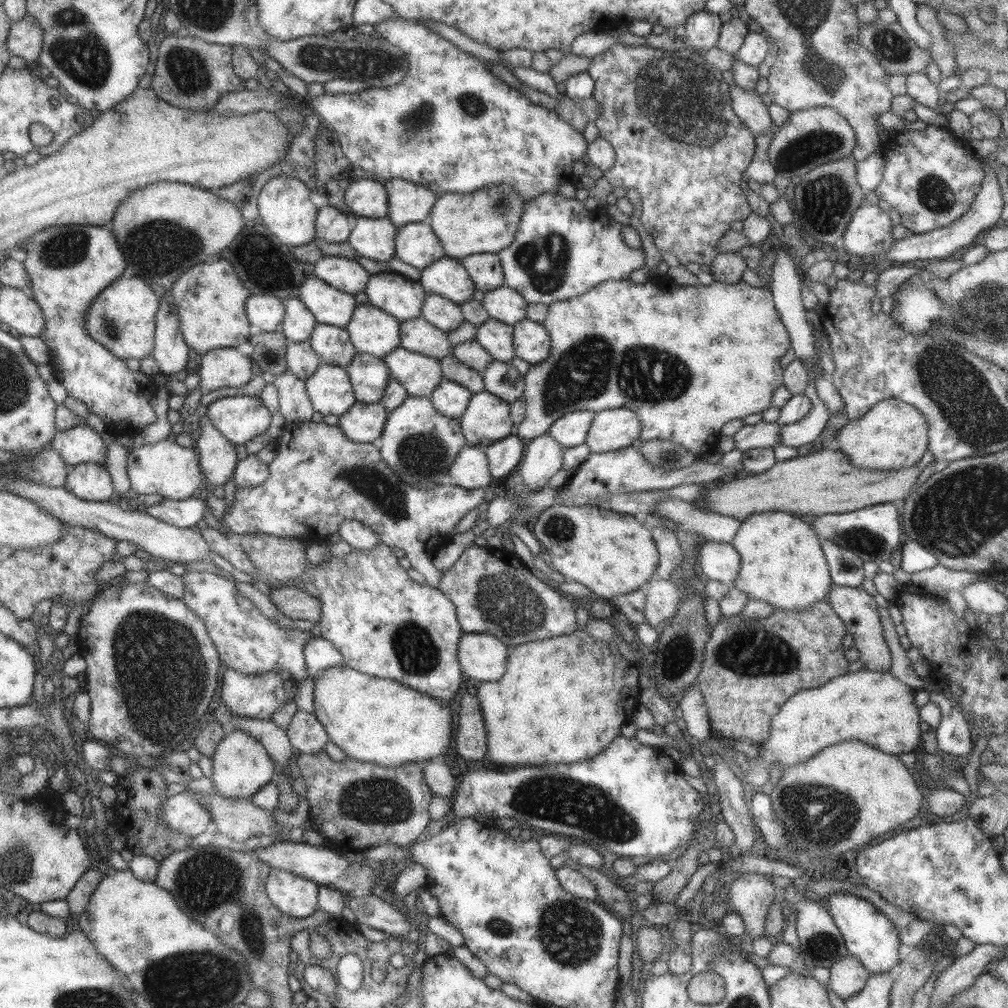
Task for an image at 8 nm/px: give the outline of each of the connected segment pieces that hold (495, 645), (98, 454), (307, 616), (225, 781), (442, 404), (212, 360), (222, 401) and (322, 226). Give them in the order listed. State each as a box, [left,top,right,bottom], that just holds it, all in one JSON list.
[[457,633,509,682],[49,424,106,467],[269,586,320,624],[209,729,277,799],[429,378,470,419],[197,347,251,393],[199,395,271,444],[314,206,351,244]]

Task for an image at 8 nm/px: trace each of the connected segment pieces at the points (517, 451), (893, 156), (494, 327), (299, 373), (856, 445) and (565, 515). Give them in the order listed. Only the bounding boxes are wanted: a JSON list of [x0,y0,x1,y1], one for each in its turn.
[[484,432,526,478],[873,125,984,234],[474,318,514,363],[285,340,321,380],[834,398,928,470],[529,505,658,602]]

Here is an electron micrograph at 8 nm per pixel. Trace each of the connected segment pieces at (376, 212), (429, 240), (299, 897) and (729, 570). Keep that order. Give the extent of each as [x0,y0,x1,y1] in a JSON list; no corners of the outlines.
[[345,179,387,218],[394,221,446,270],[264,868,318,918],[697,541,740,587]]

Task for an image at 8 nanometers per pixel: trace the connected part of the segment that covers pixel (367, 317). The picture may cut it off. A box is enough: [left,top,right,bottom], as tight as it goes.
[344,305,400,358]

